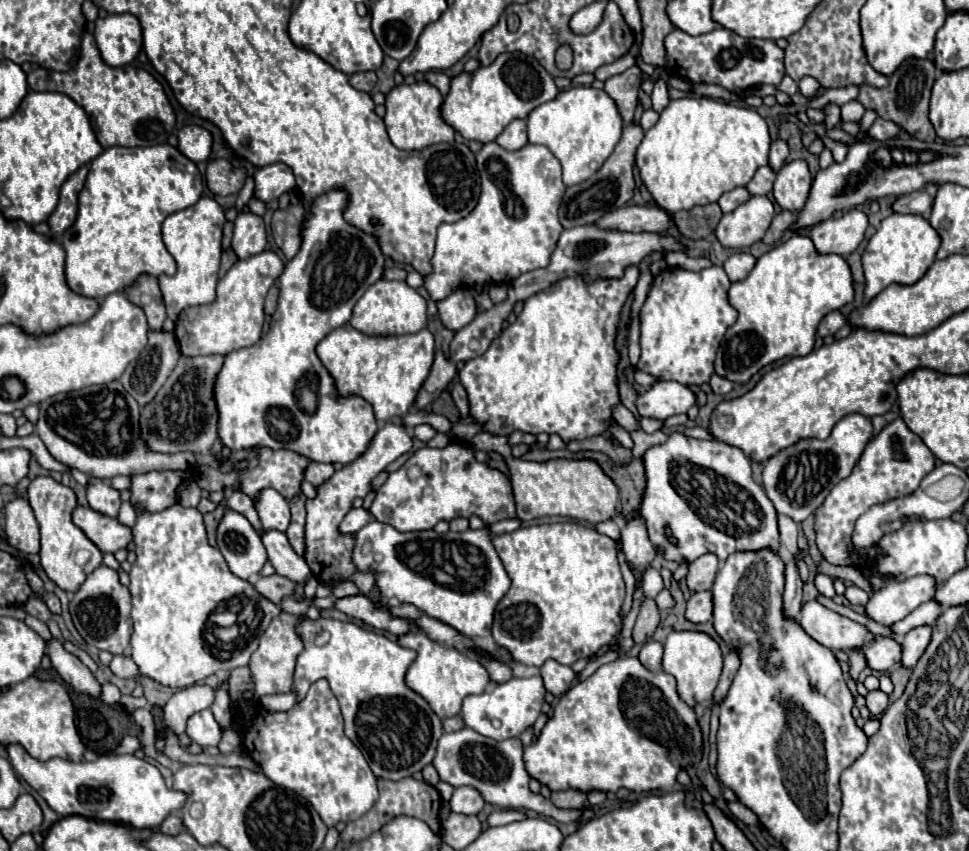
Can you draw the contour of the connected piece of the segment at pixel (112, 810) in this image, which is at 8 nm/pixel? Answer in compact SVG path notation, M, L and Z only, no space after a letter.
M8 744L6 752L14 772L22 776L60 816L80 814L106 822L124 822L126 826L142 830L160 826L160 822L168 814L180 810L188 798L186 792L168 788L156 766L132 754L100 756L94 762L70 762L62 758L40 762L20 744Z

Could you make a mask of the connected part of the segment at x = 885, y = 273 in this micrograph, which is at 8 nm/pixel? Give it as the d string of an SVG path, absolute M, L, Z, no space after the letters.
M890 214L882 220L876 234L870 238L864 254L864 276L866 276L866 300L872 300L892 282L912 284L918 282L930 264L936 260L940 248L940 234L930 226L930 222L918 214Z

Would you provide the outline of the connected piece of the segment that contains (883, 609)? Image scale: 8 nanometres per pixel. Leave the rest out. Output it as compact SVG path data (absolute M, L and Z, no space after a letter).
M918 574L906 580L892 580L878 592L870 594L866 612L876 622L890 626L908 616L924 600L932 600L936 588L938 580L930 574Z

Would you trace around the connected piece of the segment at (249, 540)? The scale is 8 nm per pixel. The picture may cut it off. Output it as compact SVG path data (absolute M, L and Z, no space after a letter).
M226 510L218 526L218 548L228 562L228 568L244 580L260 574L268 560L268 554L264 554L264 544L252 524L234 510Z

